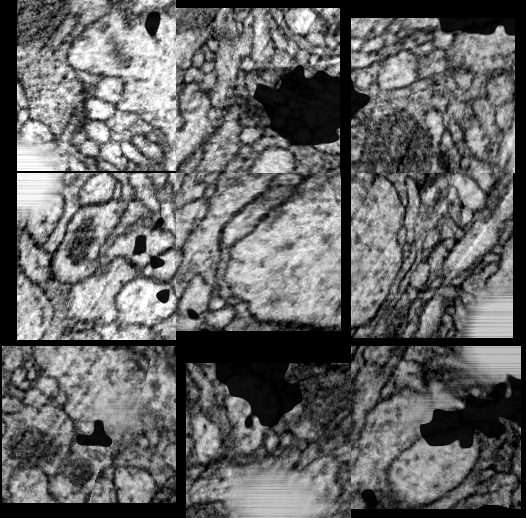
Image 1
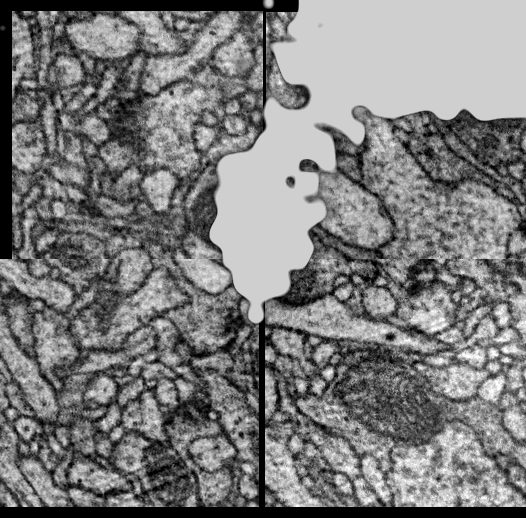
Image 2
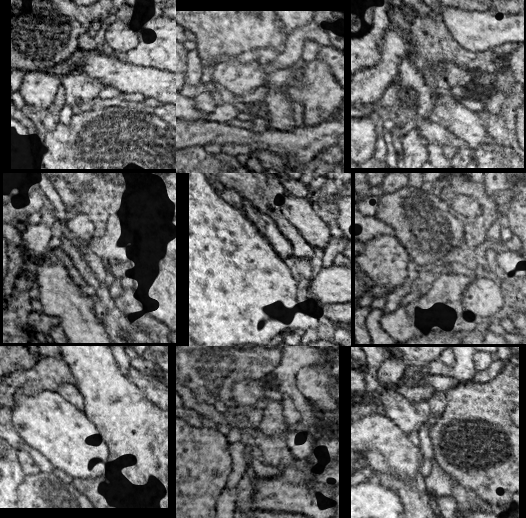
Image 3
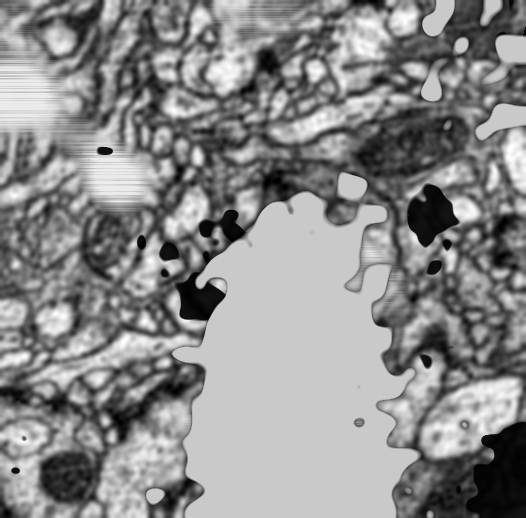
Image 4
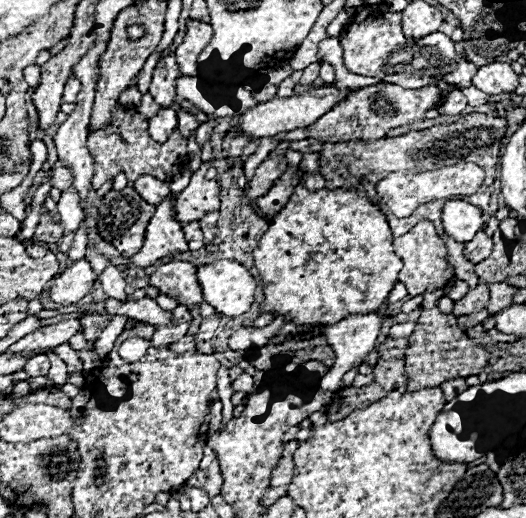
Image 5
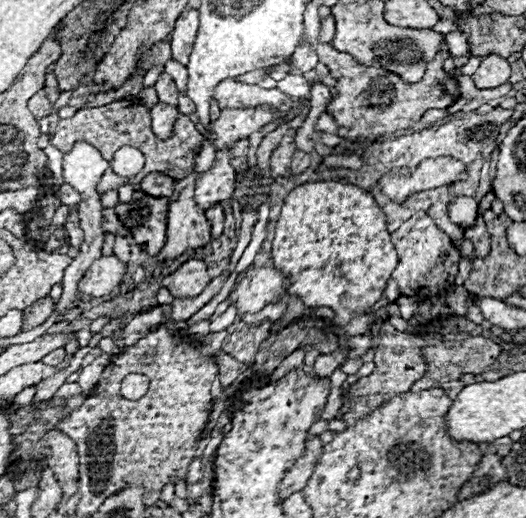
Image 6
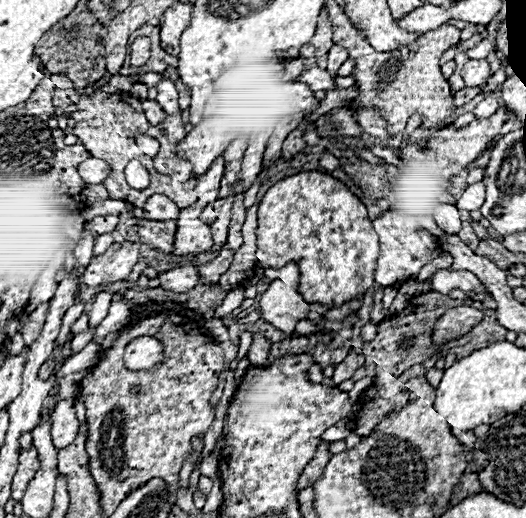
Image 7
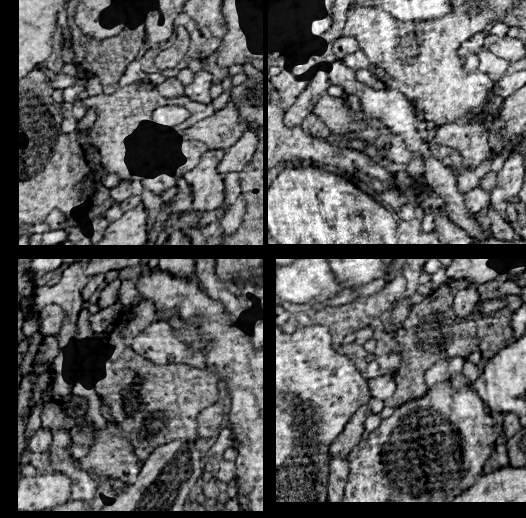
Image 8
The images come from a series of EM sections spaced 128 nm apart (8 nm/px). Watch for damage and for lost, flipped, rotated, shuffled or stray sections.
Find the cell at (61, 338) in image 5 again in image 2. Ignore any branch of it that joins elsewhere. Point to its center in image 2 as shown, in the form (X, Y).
(163, 70)

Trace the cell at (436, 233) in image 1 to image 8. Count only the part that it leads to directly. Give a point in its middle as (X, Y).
(476, 199)

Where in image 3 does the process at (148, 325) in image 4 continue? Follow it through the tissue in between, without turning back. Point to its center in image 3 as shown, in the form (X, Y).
(375, 351)

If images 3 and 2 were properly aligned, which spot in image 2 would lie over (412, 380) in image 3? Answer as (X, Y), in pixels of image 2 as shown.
(167, 141)

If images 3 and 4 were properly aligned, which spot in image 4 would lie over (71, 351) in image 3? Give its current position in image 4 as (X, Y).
(445, 347)

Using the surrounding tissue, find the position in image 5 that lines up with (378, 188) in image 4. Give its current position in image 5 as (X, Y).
(384, 195)

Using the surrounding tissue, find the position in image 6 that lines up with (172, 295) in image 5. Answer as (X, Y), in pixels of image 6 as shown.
(188, 304)

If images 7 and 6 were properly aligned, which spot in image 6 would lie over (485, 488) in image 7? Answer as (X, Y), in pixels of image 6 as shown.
(506, 469)

